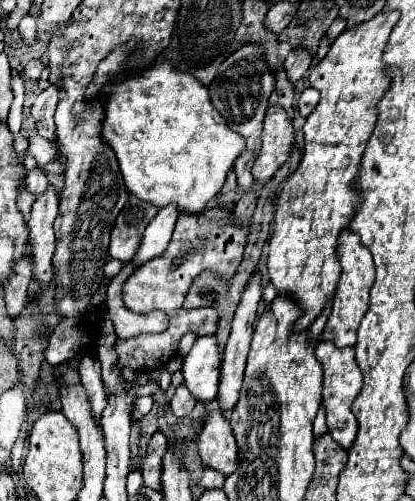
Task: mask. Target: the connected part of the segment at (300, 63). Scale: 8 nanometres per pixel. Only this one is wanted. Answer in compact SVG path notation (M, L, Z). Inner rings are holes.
M294 47L284 61L286 75L292 83L302 79L306 75L306 71L310 69L310 65L312 65L312 53L306 47Z

